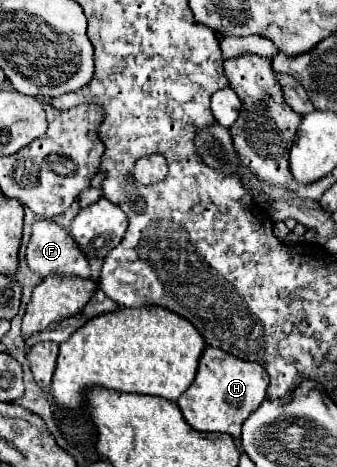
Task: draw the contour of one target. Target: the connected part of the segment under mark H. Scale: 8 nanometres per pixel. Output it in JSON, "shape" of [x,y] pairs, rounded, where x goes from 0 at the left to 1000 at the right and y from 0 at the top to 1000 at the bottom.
{"shape":[[[614,741],[573,822],[531,848],[525,869],[543,882],[555,908],[591,925],[662,925],[680,934],[715,934],[715,912],[727,895],[774,869],[786,857],[786,835],[798,827],[798,805],[786,788],[757,775],[709,771],[650,745]]]}

